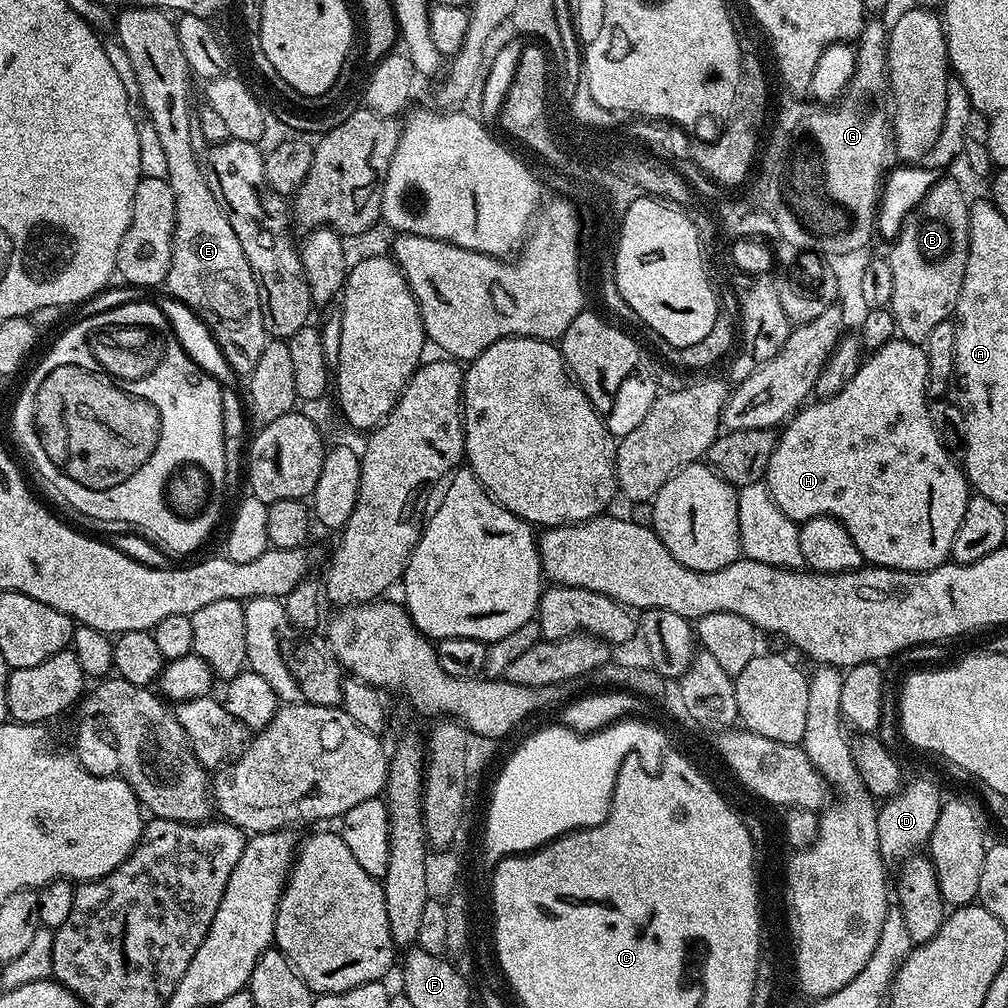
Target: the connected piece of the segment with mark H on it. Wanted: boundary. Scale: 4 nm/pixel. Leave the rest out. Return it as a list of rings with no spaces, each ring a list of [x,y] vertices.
[[[893,338],[885,342],[881,348],[875,349],[861,363],[859,370],[846,382],[842,391],[830,400],[816,400],[801,407],[783,425],[779,433],[776,448],[770,458],[766,483],[778,510],[786,514],[791,520],[803,522],[819,516],[832,516],[840,520],[842,526],[849,531],[854,545],[864,556],[869,565],[878,568],[894,568],[898,572],[929,572],[945,563],[952,555],[954,534],[958,534],[958,522],[962,522],[962,514],[966,514],[966,506],[970,495],[970,485],[964,469],[959,463],[952,461],[950,453],[944,449],[936,428],[932,425],[932,416],[928,413],[930,397],[928,390],[928,356],[919,344],[911,344],[903,338]]]

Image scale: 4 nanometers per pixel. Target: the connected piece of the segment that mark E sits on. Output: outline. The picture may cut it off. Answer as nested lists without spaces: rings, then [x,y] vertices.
[[[129,6],[115,13],[114,35],[125,48],[127,57],[134,66],[135,77],[140,87],[139,103],[148,111],[147,119],[158,133],[158,139],[166,153],[167,182],[174,198],[176,215],[176,225],[172,231],[172,258],[168,262],[167,295],[180,300],[197,315],[209,328],[210,334],[237,377],[247,378],[252,375],[254,366],[258,366],[258,358],[262,355],[262,350],[266,350],[270,337],[264,324],[264,308],[260,305],[260,291],[250,270],[250,262],[246,262],[246,254],[242,254],[242,246],[238,242],[238,234],[234,234],[230,226],[230,218],[226,218],[218,198],[214,198],[210,190],[201,157],[191,142],[190,116],[194,108],[191,98],[188,97],[188,87],[194,83],[194,77],[188,71],[182,45],[178,43],[173,17],[159,8]]]

